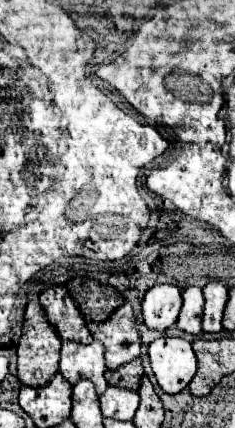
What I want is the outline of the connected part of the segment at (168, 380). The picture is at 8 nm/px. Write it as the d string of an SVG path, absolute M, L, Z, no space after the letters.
M158 338L148 348L152 372L166 394L182 392L196 374L196 356L184 338Z

